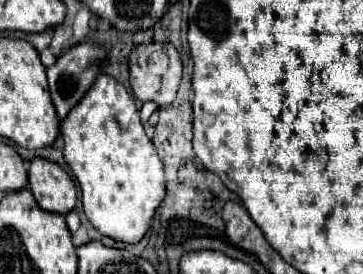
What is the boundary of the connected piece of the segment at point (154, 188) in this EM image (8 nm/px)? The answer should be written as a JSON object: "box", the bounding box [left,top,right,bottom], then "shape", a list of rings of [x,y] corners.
{"box":[60,71,166,243],"shape":[[[100,71],[92,87],[82,97],[82,101],[78,101],[74,109],[68,113],[68,117],[60,123],[60,135],[64,139],[64,161],[82,189],[84,213],[92,223],[92,227],[116,241],[138,243],[144,237],[150,219],[166,191],[164,191],[162,161],[152,141],[144,133],[132,95],[130,93],[126,95],[126,87],[122,83]]]}

